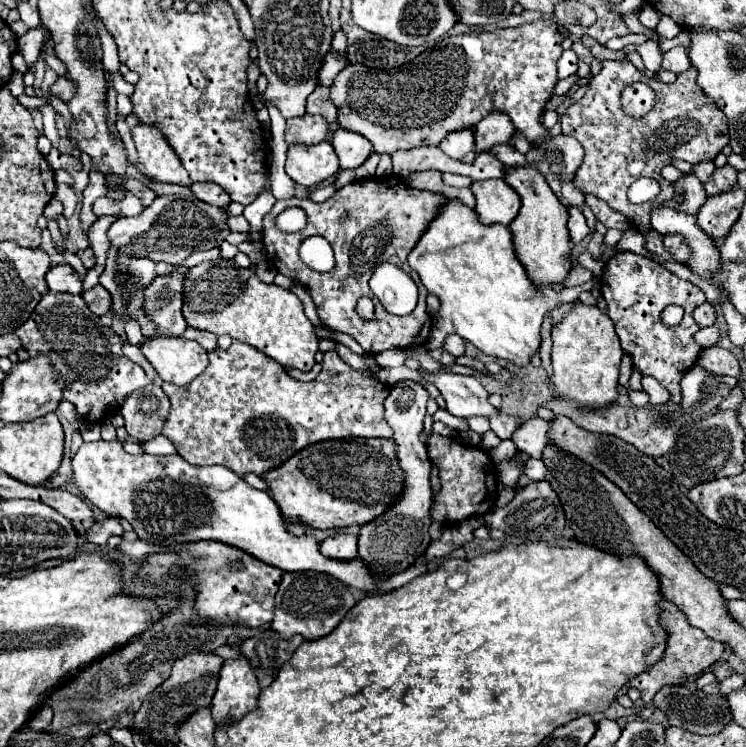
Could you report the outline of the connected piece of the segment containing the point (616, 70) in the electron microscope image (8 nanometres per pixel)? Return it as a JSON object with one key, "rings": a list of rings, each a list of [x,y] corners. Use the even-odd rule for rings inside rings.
{"rings":[[[602,62],[602,70],[592,76],[588,84],[588,92],[574,104],[570,104],[562,118],[562,132],[574,136],[586,150],[584,164],[576,172],[574,186],[582,194],[592,194],[604,200],[612,210],[630,218],[632,226],[648,234],[652,232],[650,214],[654,206],[664,206],[668,200],[678,200],[678,192],[674,182],[662,178],[662,168],[672,164],[672,158],[686,160],[690,164],[714,160],[718,152],[728,144],[728,126],[724,112],[716,108],[714,102],[704,98],[704,92],[696,84],[696,70],[680,74],[676,82],[664,84],[658,80],[647,78],[642,72],[632,66],[632,62]],[[634,82],[644,82],[656,90],[656,106],[644,118],[630,118],[620,110],[620,92],[624,86]],[[640,178],[656,178],[662,186],[662,192],[656,196],[652,206],[632,204],[628,200],[628,188]]]}

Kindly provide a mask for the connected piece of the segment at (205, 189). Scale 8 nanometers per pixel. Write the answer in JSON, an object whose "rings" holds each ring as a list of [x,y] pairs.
{"rings":[[[194,182],[192,186],[192,192],[198,200],[206,202],[206,204],[212,204],[212,206],[218,206],[218,208],[226,208],[230,204],[230,198],[228,194],[216,186],[216,184],[210,184],[210,182]]]}

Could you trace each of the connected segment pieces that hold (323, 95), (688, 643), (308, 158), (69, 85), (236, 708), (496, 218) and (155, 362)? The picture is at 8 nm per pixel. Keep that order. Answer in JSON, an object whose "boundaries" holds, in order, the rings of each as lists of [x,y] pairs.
{"boundaries":[[[[316,88],[310,96],[308,96],[308,104],[306,104],[306,112],[308,114],[318,114],[324,116],[330,128],[328,138],[332,136],[334,130],[338,130],[338,122],[336,122],[336,106],[332,104],[332,100],[328,98],[328,88]]],[[[666,600],[660,602],[660,626],[668,634],[668,638],[666,638],[666,650],[664,650],[662,660],[658,660],[646,672],[642,672],[642,674],[638,674],[638,676],[634,676],[634,678],[630,678],[626,682],[628,686],[640,690],[644,702],[652,702],[654,694],[664,684],[676,684],[676,682],[682,682],[684,678],[690,678],[690,676],[706,672],[724,654],[724,644],[722,642],[714,642],[700,628],[690,626],[688,620],[686,620],[686,614],[680,608],[676,608],[674,602],[666,602]]],[[[320,142],[316,146],[290,146],[286,160],[286,174],[302,184],[314,186],[338,172],[338,156],[330,142]]],[[[60,76],[52,86],[52,96],[60,96],[60,98],[64,98],[64,102],[74,98],[74,94],[76,94],[76,82],[72,82],[64,76]]],[[[248,658],[226,660],[220,670],[218,690],[212,698],[212,716],[214,720],[240,720],[244,714],[256,708],[256,698],[260,694],[258,678],[248,664]]],[[[482,180],[472,182],[476,196],[476,214],[482,224],[504,224],[508,226],[520,210],[520,196],[504,180]]],[[[154,338],[140,350],[158,376],[176,386],[188,386],[208,366],[208,352],[186,338]]]]}

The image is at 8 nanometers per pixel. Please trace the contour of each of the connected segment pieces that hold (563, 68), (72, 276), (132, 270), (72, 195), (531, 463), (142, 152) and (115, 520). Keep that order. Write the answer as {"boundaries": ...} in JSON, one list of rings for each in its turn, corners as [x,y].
{"boundaries":[[[[564,50],[564,54],[562,54],[560,60],[558,60],[558,74],[560,74],[560,80],[576,72],[576,62],[578,62],[576,52],[574,52],[574,50]]],[[[68,264],[52,266],[46,274],[46,282],[52,292],[68,292],[68,294],[82,294],[82,282],[76,270]]],[[[108,250],[108,262],[106,262],[106,270],[100,276],[100,284],[112,294],[112,310],[118,312],[122,318],[126,318],[126,312],[140,324],[142,334],[150,334],[154,330],[154,326],[150,324],[150,320],[146,320],[146,314],[142,312],[142,290],[150,284],[150,280],[156,276],[154,270],[154,262],[148,258],[126,258],[130,254],[114,254],[116,250]]],[[[57,184],[54,195],[64,207],[63,216],[69,219],[73,215],[78,203],[76,191],[69,185]]],[[[530,458],[530,460],[528,460],[526,474],[528,474],[528,478],[534,480],[534,482],[544,480],[544,476],[546,476],[546,466],[544,466],[544,462],[542,462],[542,460],[534,460],[534,458]]],[[[138,124],[136,128],[132,128],[132,138],[138,150],[136,168],[142,174],[160,182],[172,182],[180,186],[192,184],[180,158],[176,156],[172,146],[168,146],[164,134],[156,126]]],[[[104,516],[102,520],[94,522],[94,526],[86,534],[90,536],[92,542],[104,546],[110,536],[114,536],[114,534],[122,536],[124,530],[122,530],[122,524],[120,522],[122,522],[122,518],[118,518],[118,516]]]]}

